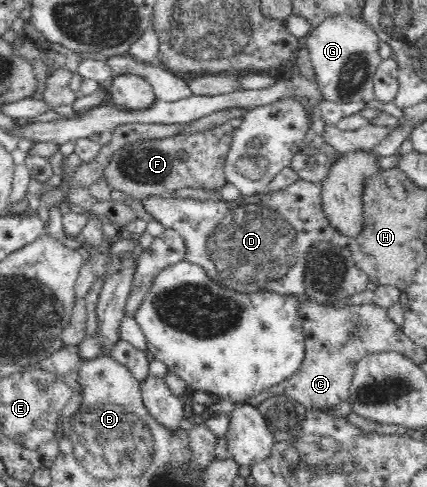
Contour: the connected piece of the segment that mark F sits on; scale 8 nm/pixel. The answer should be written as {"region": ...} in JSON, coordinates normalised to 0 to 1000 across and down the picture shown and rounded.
{"region":[[[536,251],[492,265],[445,273],[342,285],[293,298],[274,310],[241,351],[241,366],[265,390],[295,398],[300,413],[342,415],[361,402],[384,405],[422,386],[473,386],[515,392],[534,376],[529,329],[543,308],[550,263]]]}

